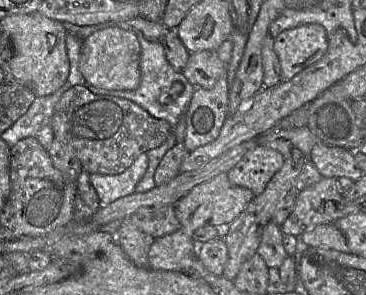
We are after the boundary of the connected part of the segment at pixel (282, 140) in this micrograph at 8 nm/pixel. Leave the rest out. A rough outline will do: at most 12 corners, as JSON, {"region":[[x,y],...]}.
{"region":[[307,127],[272,128],[258,145],[284,158],[299,150],[309,161],[319,141]]}

